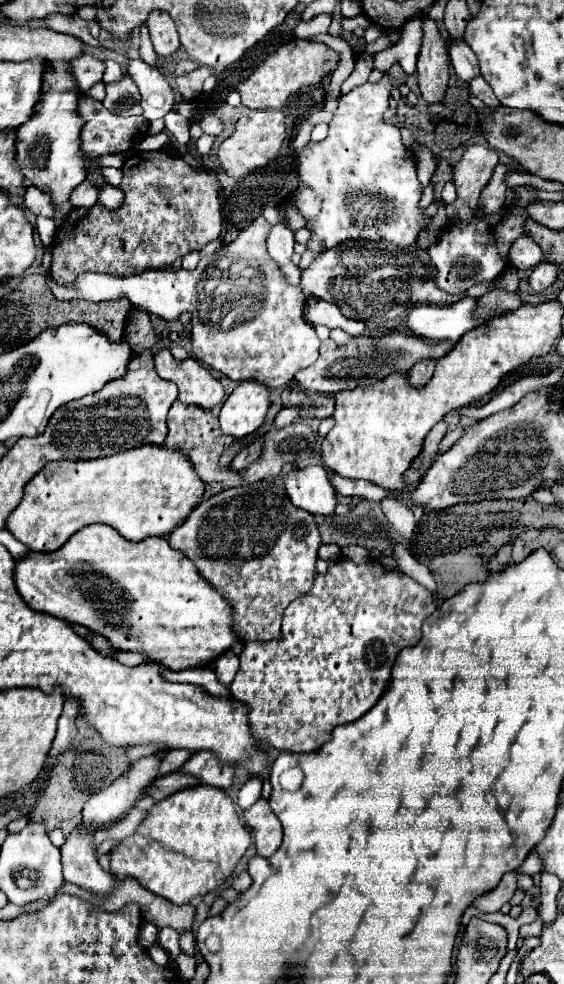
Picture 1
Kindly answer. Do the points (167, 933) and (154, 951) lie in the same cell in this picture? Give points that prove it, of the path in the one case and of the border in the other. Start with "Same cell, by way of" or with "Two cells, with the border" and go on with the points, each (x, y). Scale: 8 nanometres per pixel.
Two cells, with the border (159, 942), (161, 944), (161, 947), (164, 947), (165, 951), (169, 954), (170, 960), (172, 962)

